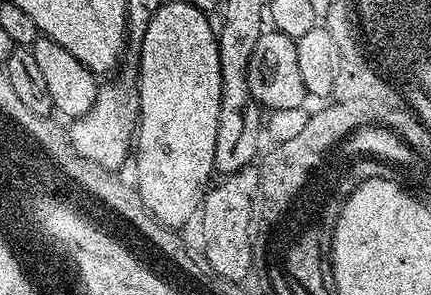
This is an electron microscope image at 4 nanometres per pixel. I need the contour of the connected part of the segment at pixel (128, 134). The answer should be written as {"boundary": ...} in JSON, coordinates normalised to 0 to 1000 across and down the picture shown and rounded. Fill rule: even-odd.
{"boundary":[[[309,224],[281,231],[283,258],[258,281],[239,278],[223,315],[213,369],[160,420],[158,441],[176,515],[204,546],[218,546],[271,583],[306,525],[306,475],[320,427],[320,302]]]}

